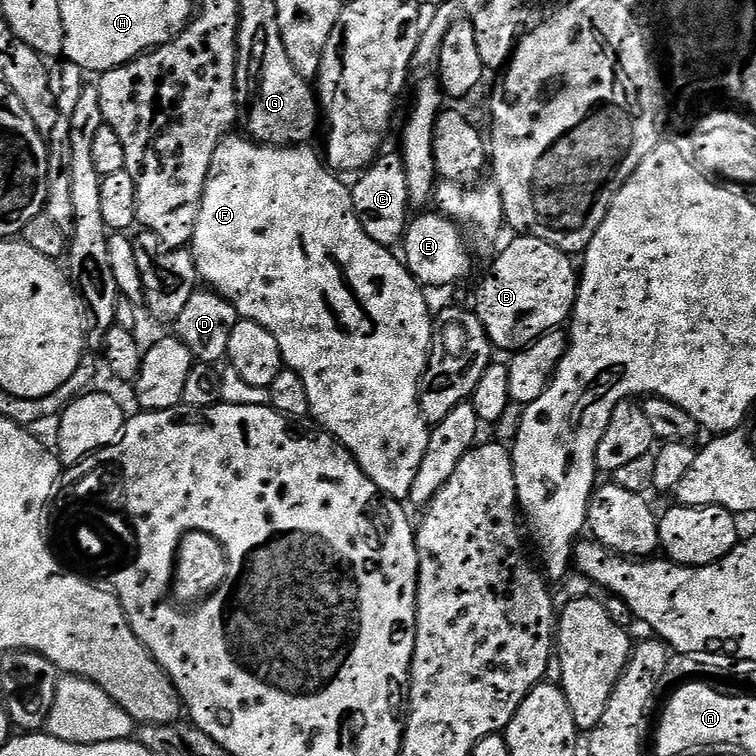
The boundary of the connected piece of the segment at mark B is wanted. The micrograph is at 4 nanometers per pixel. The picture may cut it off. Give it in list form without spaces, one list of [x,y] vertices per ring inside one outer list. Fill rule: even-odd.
[[[517,235],[500,252],[500,257],[492,264],[492,269],[484,276],[480,284],[480,293],[476,296],[474,311],[488,335],[488,341],[493,349],[512,348],[519,350],[528,344],[533,344],[542,334],[561,327],[560,323],[567,321],[576,304],[578,287],[578,268],[572,265],[573,257],[562,251],[558,246],[550,246],[542,238]]]

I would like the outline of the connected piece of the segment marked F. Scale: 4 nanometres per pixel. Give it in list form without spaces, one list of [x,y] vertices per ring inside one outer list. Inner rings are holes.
[[[229,134],[214,152],[214,162],[210,162],[210,174],[206,190],[202,194],[202,206],[198,210],[198,222],[192,235],[190,251],[196,263],[196,274],[204,280],[211,291],[226,298],[236,308],[241,320],[253,320],[258,326],[266,326],[278,342],[285,365],[293,368],[306,385],[306,395],[310,397],[310,416],[323,431],[332,436],[348,453],[356,459],[356,464],[374,482],[385,496],[401,502],[407,501],[410,486],[414,486],[414,477],[418,466],[422,466],[422,454],[426,454],[430,425],[420,413],[420,380],[428,368],[428,354],[432,350],[434,331],[434,312],[428,309],[425,289],[419,280],[408,272],[408,266],[392,248],[383,248],[358,222],[354,210],[351,187],[343,184],[335,171],[326,167],[321,153],[312,146],[277,146],[259,143],[247,135]]]

